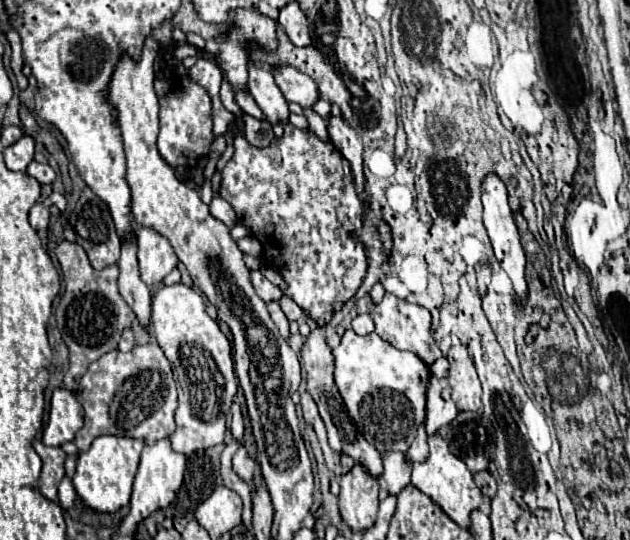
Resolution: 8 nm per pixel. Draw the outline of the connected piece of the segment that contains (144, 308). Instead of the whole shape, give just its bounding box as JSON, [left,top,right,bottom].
[118,240,152,326]

